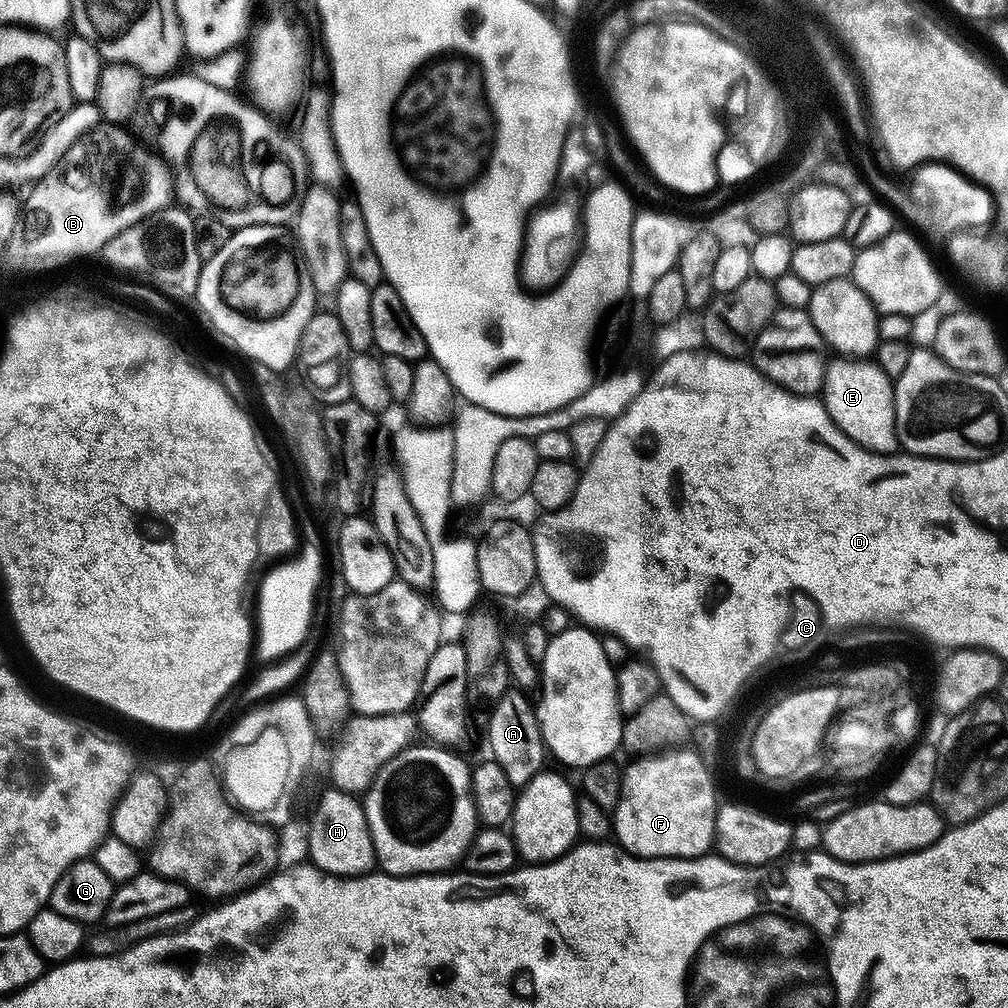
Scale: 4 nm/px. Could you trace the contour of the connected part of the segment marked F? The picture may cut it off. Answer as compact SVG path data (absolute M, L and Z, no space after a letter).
M666 750L661 754L645 755L633 759L632 765L623 769L621 798L614 809L614 840L632 856L645 860L690 860L705 855L713 847L716 838L716 784L696 752Z

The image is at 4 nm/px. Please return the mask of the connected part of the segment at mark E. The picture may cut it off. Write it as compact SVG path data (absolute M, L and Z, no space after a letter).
M832 359L827 361L822 389L822 403L830 418L858 446L871 452L895 453L898 441L893 381L871 359Z

